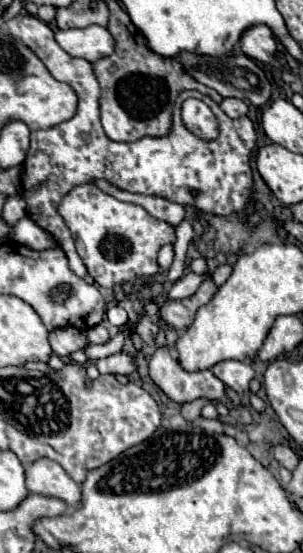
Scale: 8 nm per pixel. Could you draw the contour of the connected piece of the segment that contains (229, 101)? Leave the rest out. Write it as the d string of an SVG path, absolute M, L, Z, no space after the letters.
M224 98L220 102L220 108L230 118L242 118L248 114L248 106L244 104L244 100L238 100L238 98Z

